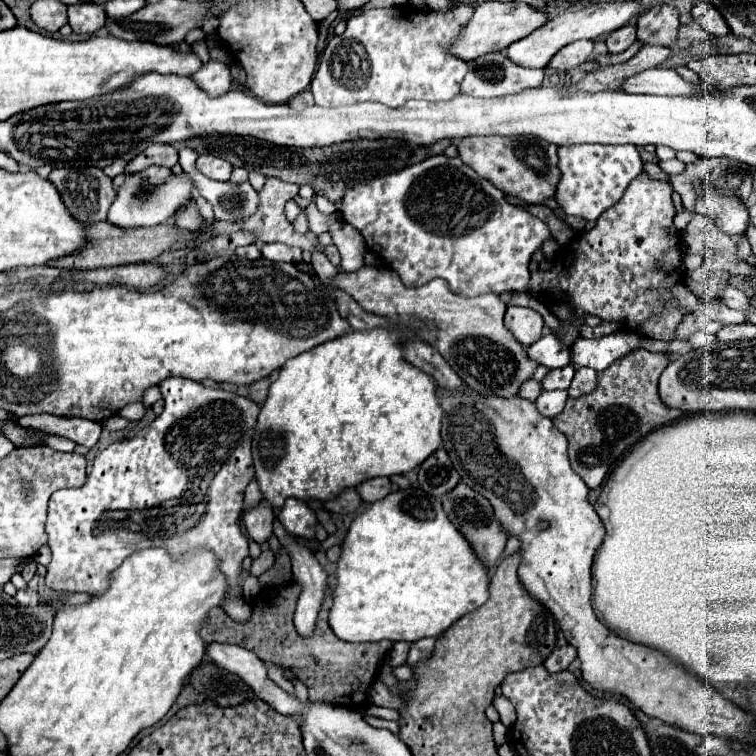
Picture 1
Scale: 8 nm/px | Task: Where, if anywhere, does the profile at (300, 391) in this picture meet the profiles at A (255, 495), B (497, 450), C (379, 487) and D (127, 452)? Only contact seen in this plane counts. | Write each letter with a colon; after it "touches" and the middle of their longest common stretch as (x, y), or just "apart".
A: touches (259, 487)
B: touches (442, 416)
C: touches (371, 478)
D: touches (251, 442)

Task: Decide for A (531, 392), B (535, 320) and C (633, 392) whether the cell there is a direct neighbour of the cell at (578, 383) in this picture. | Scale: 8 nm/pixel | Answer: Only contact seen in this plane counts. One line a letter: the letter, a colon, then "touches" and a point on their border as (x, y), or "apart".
A: apart
B: apart
C: touches (589, 392)

